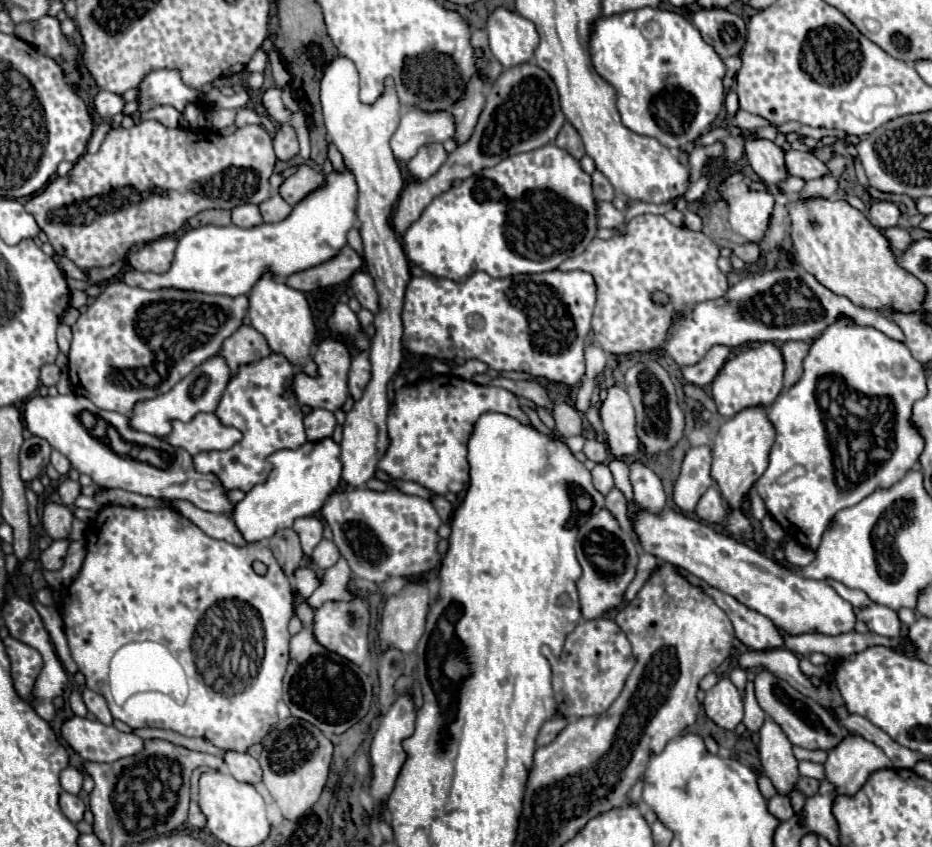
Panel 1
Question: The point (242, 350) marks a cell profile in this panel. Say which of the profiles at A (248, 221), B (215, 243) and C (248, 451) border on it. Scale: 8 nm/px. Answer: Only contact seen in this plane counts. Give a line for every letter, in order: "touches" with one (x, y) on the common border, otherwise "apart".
A: apart
B: apart
C: touches (251, 363)

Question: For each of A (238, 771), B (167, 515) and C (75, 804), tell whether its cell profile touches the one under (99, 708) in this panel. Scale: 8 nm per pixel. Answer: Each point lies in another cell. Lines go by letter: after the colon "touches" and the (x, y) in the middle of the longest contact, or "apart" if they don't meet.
A: apart
B: touches (104, 699)
C: apart

